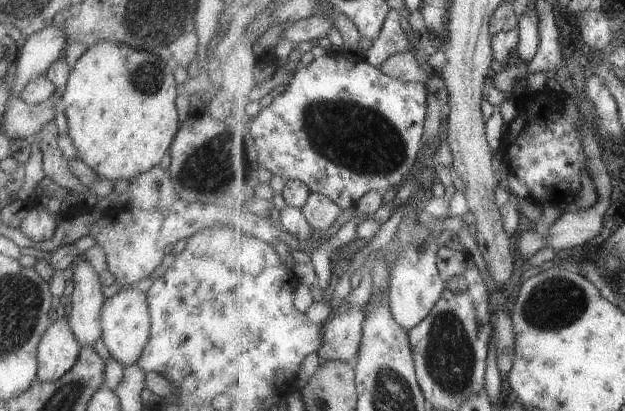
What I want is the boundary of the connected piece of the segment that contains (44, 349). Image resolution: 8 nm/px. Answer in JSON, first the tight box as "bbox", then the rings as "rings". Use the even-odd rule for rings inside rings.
{"bbox":[37,317,81,382],"rings":[[[66,317],[52,321],[37,344],[37,376],[42,382],[58,380],[73,364],[81,346]]]}

